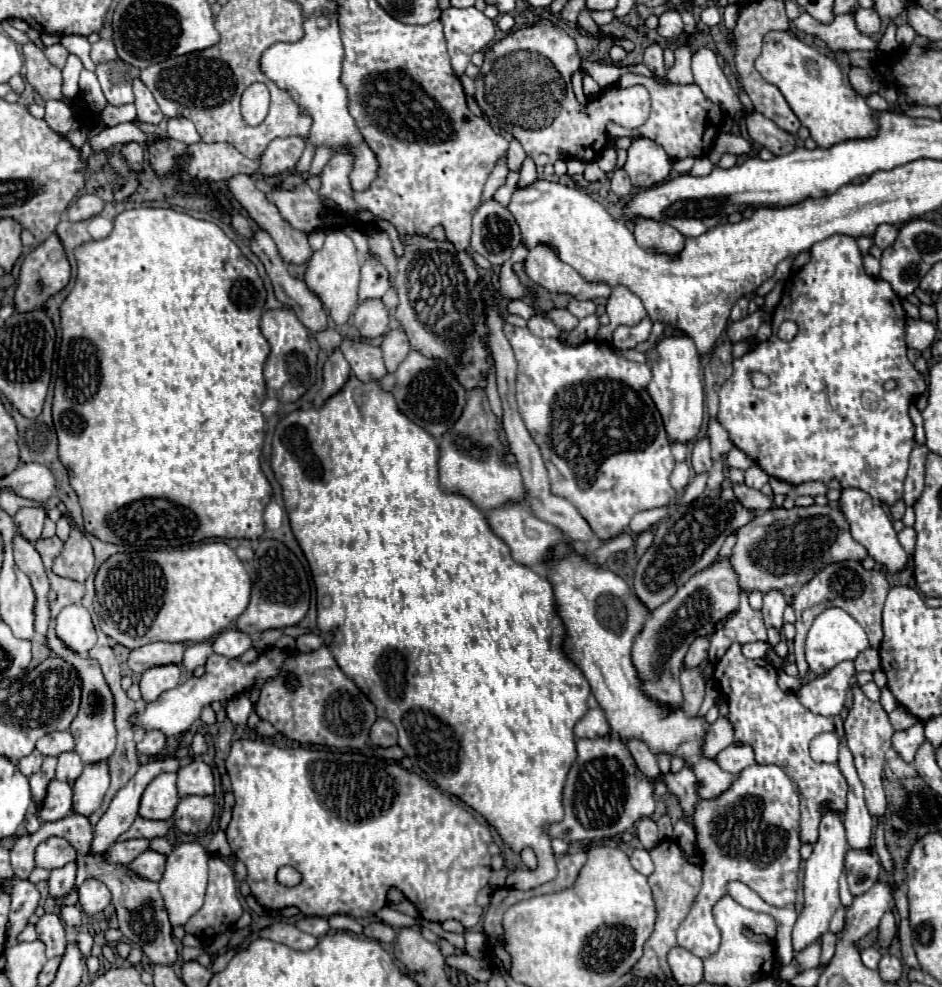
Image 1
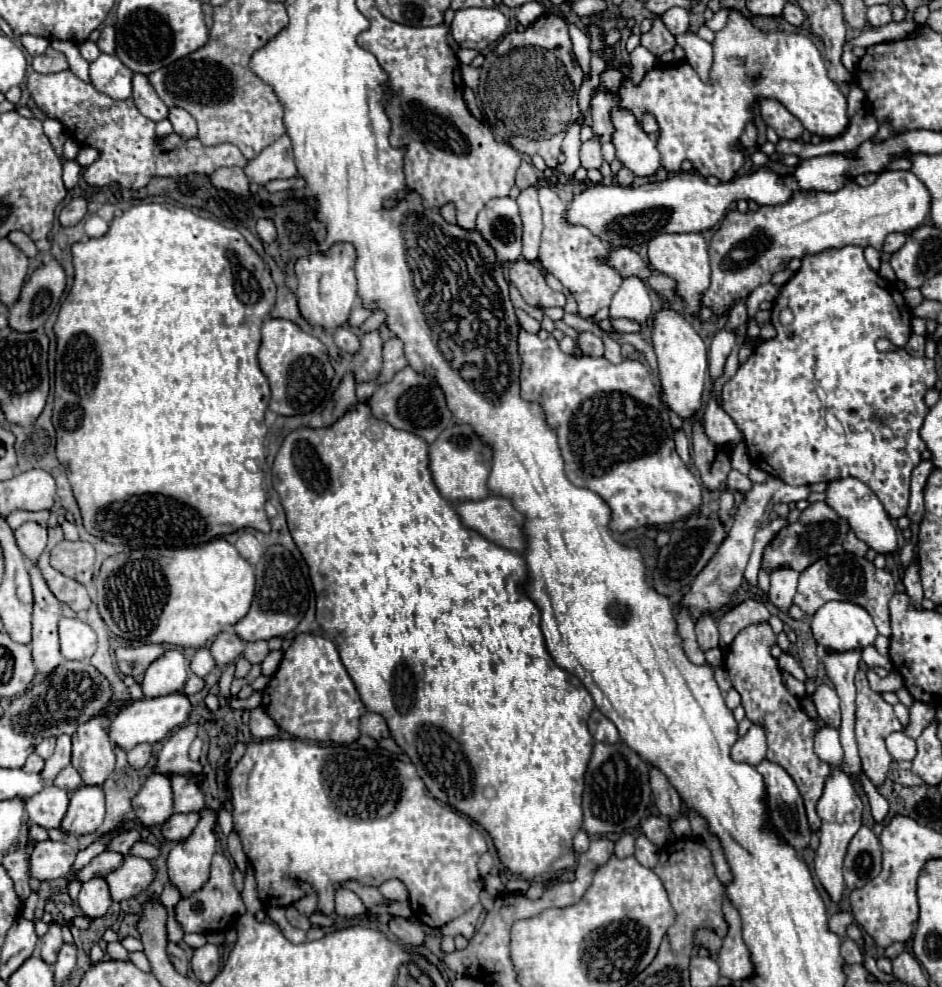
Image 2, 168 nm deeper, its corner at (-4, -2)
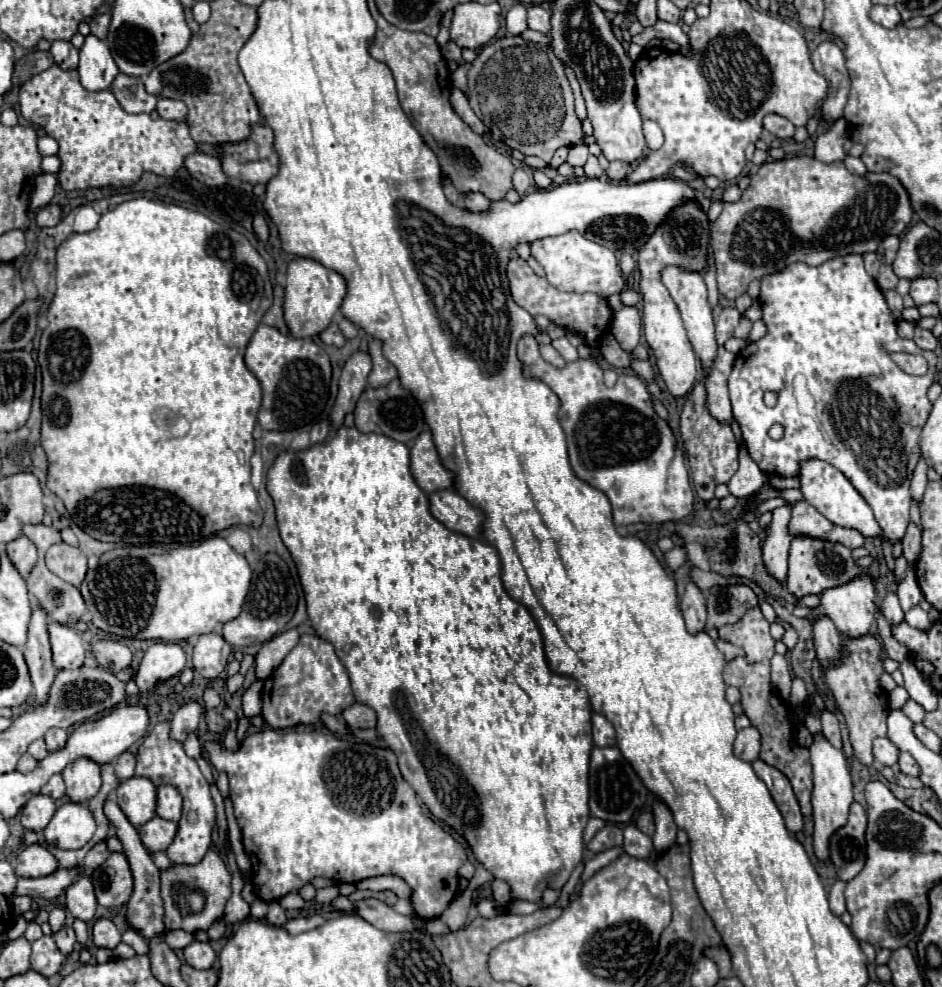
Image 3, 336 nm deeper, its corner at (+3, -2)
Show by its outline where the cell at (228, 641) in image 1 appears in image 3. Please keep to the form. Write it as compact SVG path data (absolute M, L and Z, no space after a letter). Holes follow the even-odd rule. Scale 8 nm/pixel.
M212 632L200 636L194 644L194 654L192 654L194 670L204 678L216 678L228 666L230 654L232 646L224 640L222 634Z

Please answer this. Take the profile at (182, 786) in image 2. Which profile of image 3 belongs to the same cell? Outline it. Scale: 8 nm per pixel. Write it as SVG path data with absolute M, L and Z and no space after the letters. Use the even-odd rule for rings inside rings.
M160 786L158 788L158 802L156 802L156 814L164 820L178 822L182 816L182 796L174 786Z

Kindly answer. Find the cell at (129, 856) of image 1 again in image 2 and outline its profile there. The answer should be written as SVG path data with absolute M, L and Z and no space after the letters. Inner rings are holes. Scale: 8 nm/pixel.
M103 852L103 854L99 854L99 856L95 856L83 870L79 870L79 872L75 872L75 880L79 880L79 882L87 882L87 880L91 880L91 878L95 878L95 876L101 876L101 878L105 878L109 872L113 872L121 862L123 862L123 854L117 854L117 852Z

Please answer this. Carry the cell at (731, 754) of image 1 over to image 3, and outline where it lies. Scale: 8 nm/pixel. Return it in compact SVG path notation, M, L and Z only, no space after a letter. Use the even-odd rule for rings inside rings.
M754 726L738 730L738 738L734 742L734 756L754 762L760 754L760 732Z

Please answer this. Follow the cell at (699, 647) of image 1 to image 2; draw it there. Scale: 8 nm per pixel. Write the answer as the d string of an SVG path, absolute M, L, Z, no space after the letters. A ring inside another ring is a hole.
M703 614L695 622L695 632L697 632L697 644L701 650L719 646L719 630L717 630L717 622L713 620L711 614Z

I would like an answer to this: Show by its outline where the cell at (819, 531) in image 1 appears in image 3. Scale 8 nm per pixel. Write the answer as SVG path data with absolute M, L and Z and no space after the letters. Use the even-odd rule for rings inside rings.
M806 500L796 502L792 506L792 518L788 530L792 536L808 536L808 538L818 538L828 542L840 542L850 550L860 548L864 544L864 536L860 532L832 524Z

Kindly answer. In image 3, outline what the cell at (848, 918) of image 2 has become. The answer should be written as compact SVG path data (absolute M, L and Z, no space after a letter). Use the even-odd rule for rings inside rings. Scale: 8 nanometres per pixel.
M836 882L830 890L830 910L834 916L842 916L846 912L846 906L844 906L844 888L846 884L844 882Z

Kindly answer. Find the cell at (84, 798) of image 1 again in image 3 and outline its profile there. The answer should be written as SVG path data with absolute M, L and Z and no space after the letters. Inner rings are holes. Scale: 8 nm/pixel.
M86 802L62 804L50 824L44 830L44 838L50 846L74 850L84 846L96 830L96 822Z

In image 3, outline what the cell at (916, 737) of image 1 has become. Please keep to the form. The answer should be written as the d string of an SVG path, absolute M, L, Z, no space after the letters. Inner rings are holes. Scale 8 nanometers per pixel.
M876 738L874 742L874 758L880 766L894 766L898 762L898 748L890 738Z

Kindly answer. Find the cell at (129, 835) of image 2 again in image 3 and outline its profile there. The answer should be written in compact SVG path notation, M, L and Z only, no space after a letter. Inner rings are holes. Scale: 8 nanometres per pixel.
M98 842L88 854L86 854L86 858L84 858L84 862L82 862L82 868L84 868L84 876L90 876L108 856L110 856L112 852L108 850L108 846L106 846L106 842Z

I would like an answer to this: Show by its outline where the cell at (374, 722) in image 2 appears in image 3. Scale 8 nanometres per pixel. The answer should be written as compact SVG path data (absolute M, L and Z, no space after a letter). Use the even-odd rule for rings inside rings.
M352 704L342 712L350 728L376 728L376 712L364 704Z

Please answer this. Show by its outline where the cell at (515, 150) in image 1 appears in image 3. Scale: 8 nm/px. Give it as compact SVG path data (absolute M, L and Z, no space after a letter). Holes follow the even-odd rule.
M518 168L518 170L514 172L514 190L516 190L518 194L526 194L528 186L530 186L528 174L526 174L522 168Z

